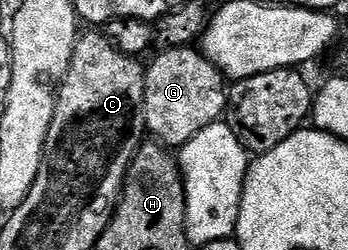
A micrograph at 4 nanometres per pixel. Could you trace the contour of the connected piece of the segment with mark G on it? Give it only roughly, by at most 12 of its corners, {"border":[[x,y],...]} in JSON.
{"border":[[195,46],[146,65],[148,133],[178,150],[220,123],[229,84]]}

